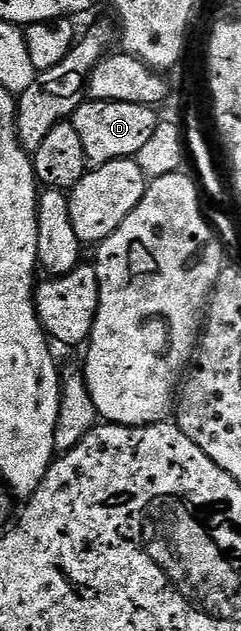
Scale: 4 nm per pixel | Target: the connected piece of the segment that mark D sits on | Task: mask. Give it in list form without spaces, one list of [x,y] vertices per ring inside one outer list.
[[[87,99],[74,111],[72,123],[76,134],[80,134],[80,143],[84,145],[84,158],[90,168],[99,168],[108,162],[128,160],[137,157],[141,150],[156,134],[156,126],[160,123],[155,109],[148,104],[133,104],[132,102],[100,102],[99,100]]]

